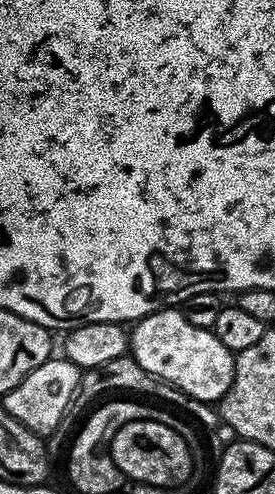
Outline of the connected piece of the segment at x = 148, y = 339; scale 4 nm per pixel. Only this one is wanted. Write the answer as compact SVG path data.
M180 307L160 308L158 312L152 312L136 321L129 332L129 352L147 374L158 376L160 380L170 384L173 388L185 393L190 401L202 400L203 403L209 404L219 402L231 390L231 382L235 378L235 353L223 342L219 342L217 335L210 329L191 326L187 318L181 313Z

